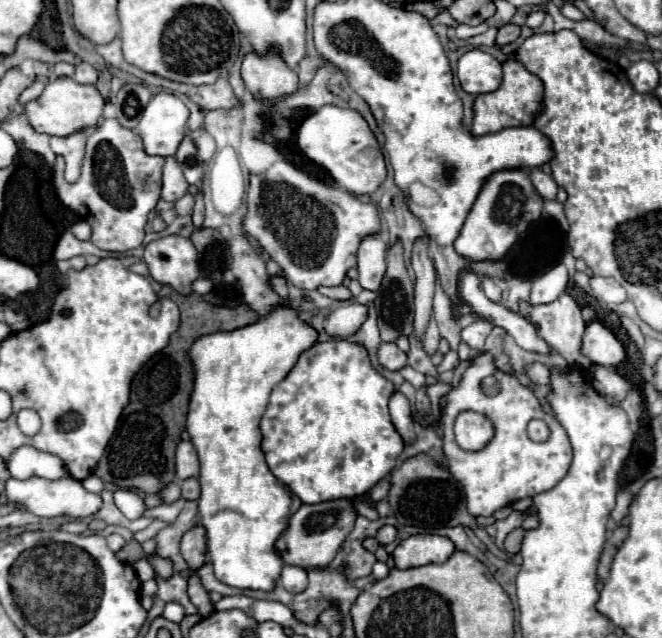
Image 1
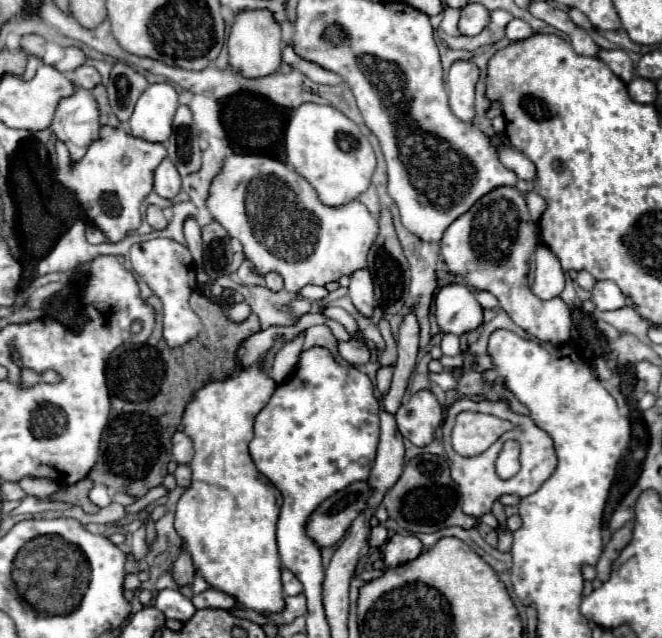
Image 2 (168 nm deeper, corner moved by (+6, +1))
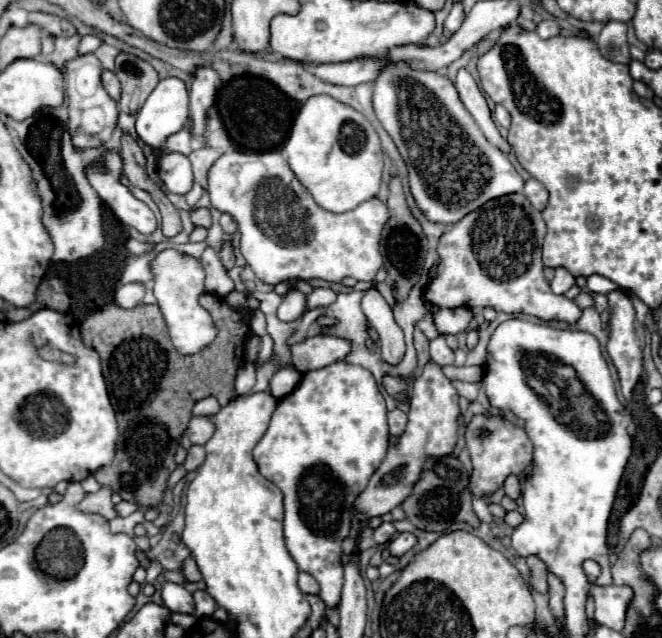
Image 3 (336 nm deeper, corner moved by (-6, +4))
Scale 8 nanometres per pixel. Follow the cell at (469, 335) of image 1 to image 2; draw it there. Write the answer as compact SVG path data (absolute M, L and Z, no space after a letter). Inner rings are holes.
M446 333L440 347L442 347L444 355L458 355L460 353L460 339L456 335L452 335L452 333Z

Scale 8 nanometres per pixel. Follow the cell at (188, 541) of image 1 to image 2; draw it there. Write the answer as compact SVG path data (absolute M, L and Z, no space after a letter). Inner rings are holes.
M182 551L182 553L178 555L178 559L174 561L174 581L176 581L176 585L178 585L178 587L192 585L194 573L196 573L196 569L194 569L192 557L190 557L186 551Z

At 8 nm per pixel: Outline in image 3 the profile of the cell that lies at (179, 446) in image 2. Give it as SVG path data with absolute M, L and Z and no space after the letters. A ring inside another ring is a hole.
M192 416L190 426L188 426L188 434L192 444L206 444L210 440L210 436L214 434L216 426L208 416Z

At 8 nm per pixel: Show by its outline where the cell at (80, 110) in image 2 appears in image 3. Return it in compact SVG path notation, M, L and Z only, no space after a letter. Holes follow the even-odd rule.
M78 54L76 58L68 60L64 64L66 72L66 94L68 94L68 132L72 136L74 150L86 150L102 146L112 138L112 132L118 122L118 106L108 96L108 92L102 86L102 64L94 54Z

